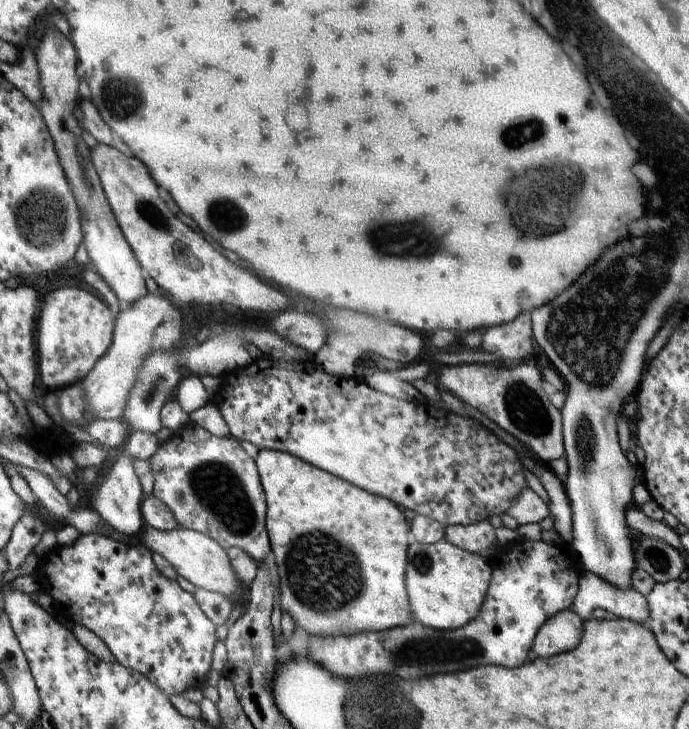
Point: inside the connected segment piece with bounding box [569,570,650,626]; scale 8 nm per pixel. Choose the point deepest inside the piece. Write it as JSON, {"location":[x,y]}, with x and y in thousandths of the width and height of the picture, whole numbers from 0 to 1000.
{"location":[861,812]}

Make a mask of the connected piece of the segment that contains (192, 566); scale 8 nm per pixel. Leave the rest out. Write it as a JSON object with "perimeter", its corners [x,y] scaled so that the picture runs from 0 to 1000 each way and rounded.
{"perimeter":[[[210,722],[202,737],[206,746],[212,748],[219,757],[229,757],[235,765],[241,765],[261,790],[279,798],[286,807],[315,812],[332,822],[350,811],[351,798],[345,796],[328,756],[296,733],[264,723],[244,730],[229,730],[229,727]]]}

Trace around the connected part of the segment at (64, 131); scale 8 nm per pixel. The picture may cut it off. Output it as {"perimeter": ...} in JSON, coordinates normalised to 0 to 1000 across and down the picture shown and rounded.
{"perimeter":[[[67,41],[61,53],[57,55],[51,78],[55,99],[58,99],[61,126],[64,126],[64,134],[54,148],[75,185],[90,233],[96,239],[102,261],[116,288],[122,340],[139,373],[160,392],[160,398],[168,403],[174,416],[186,418],[189,414],[197,414],[216,403],[206,379],[208,368],[168,305],[168,298],[148,261],[145,244],[131,217],[132,204],[119,191],[119,173],[106,156],[118,132],[113,128],[116,110],[113,110],[113,102],[107,99],[113,88],[107,63],[90,44]]]}

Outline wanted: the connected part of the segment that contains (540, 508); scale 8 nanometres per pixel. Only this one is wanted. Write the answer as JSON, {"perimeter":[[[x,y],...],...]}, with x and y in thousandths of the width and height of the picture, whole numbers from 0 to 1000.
{"perimeter":[[[761,669],[758,678],[749,683],[746,694],[736,702],[749,716],[756,719],[778,719],[798,706],[797,694],[787,687],[782,679],[769,671]]]}

